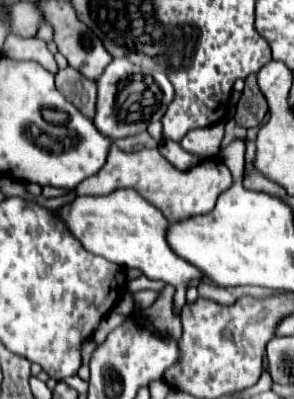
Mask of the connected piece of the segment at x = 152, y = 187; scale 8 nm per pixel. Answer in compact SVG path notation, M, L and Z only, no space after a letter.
M112 143L104 167L96 175L84 179L74 189L74 193L76 195L106 195L106 193L112 193L112 189L132 187L148 203L156 205L156 209L160 209L164 217L172 223L172 221L182 221L182 219L190 219L194 215L204 215L212 211L218 195L224 193L232 183L234 183L232 173L224 165L222 159L206 159L188 171L180 171L172 167L160 155L158 149L140 149L134 153L124 153Z

